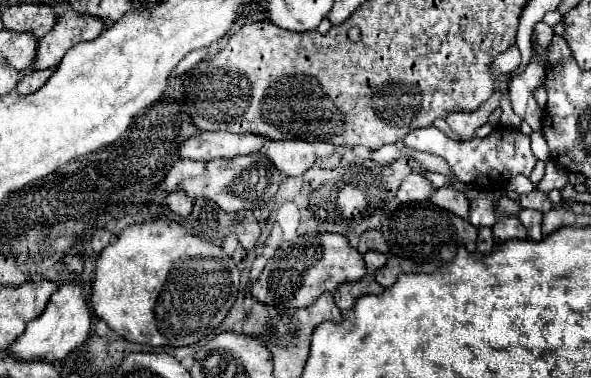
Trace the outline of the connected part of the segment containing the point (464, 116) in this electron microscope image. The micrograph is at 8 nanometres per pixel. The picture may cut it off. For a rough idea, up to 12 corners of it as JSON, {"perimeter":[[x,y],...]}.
{"perimeter":[[497,89],[485,105],[473,113],[449,113],[445,117],[455,133],[471,139],[473,131],[487,123],[497,107]]}

